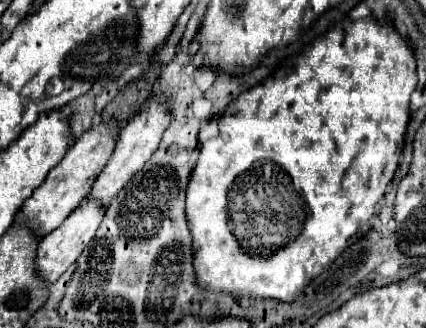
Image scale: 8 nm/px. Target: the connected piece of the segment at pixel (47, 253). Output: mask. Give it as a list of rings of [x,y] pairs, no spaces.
[[[82,201],[80,207],[78,207],[58,229],[54,229],[50,235],[46,235],[46,237],[40,241],[40,245],[38,245],[38,249],[36,249],[36,259],[34,259],[34,263],[36,263],[36,273],[38,273],[42,279],[46,279],[48,283],[58,281],[60,275],[80,257],[80,253],[84,251],[84,247],[92,241],[92,237],[94,237],[98,225],[100,225],[100,221],[102,221],[102,217],[104,217],[104,211],[102,211],[96,203],[86,203],[86,201]]]

